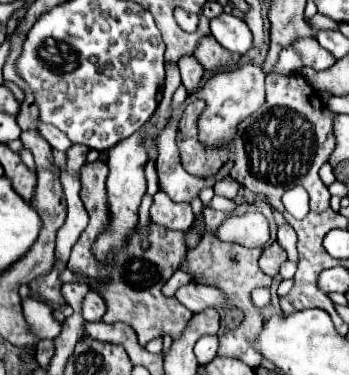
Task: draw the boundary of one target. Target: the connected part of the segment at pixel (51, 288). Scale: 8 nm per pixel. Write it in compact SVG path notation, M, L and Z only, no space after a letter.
M56 261L56 263L54 263L54 269L52 269L46 277L42 277L42 281L30 283L32 293L34 293L36 297L44 297L44 299L46 299L48 303L52 303L54 307L56 307L56 305L64 305L66 301L64 301L62 295L60 295L60 285L62 285L62 281L58 279L58 271L62 271L64 267L66 267L64 263Z

